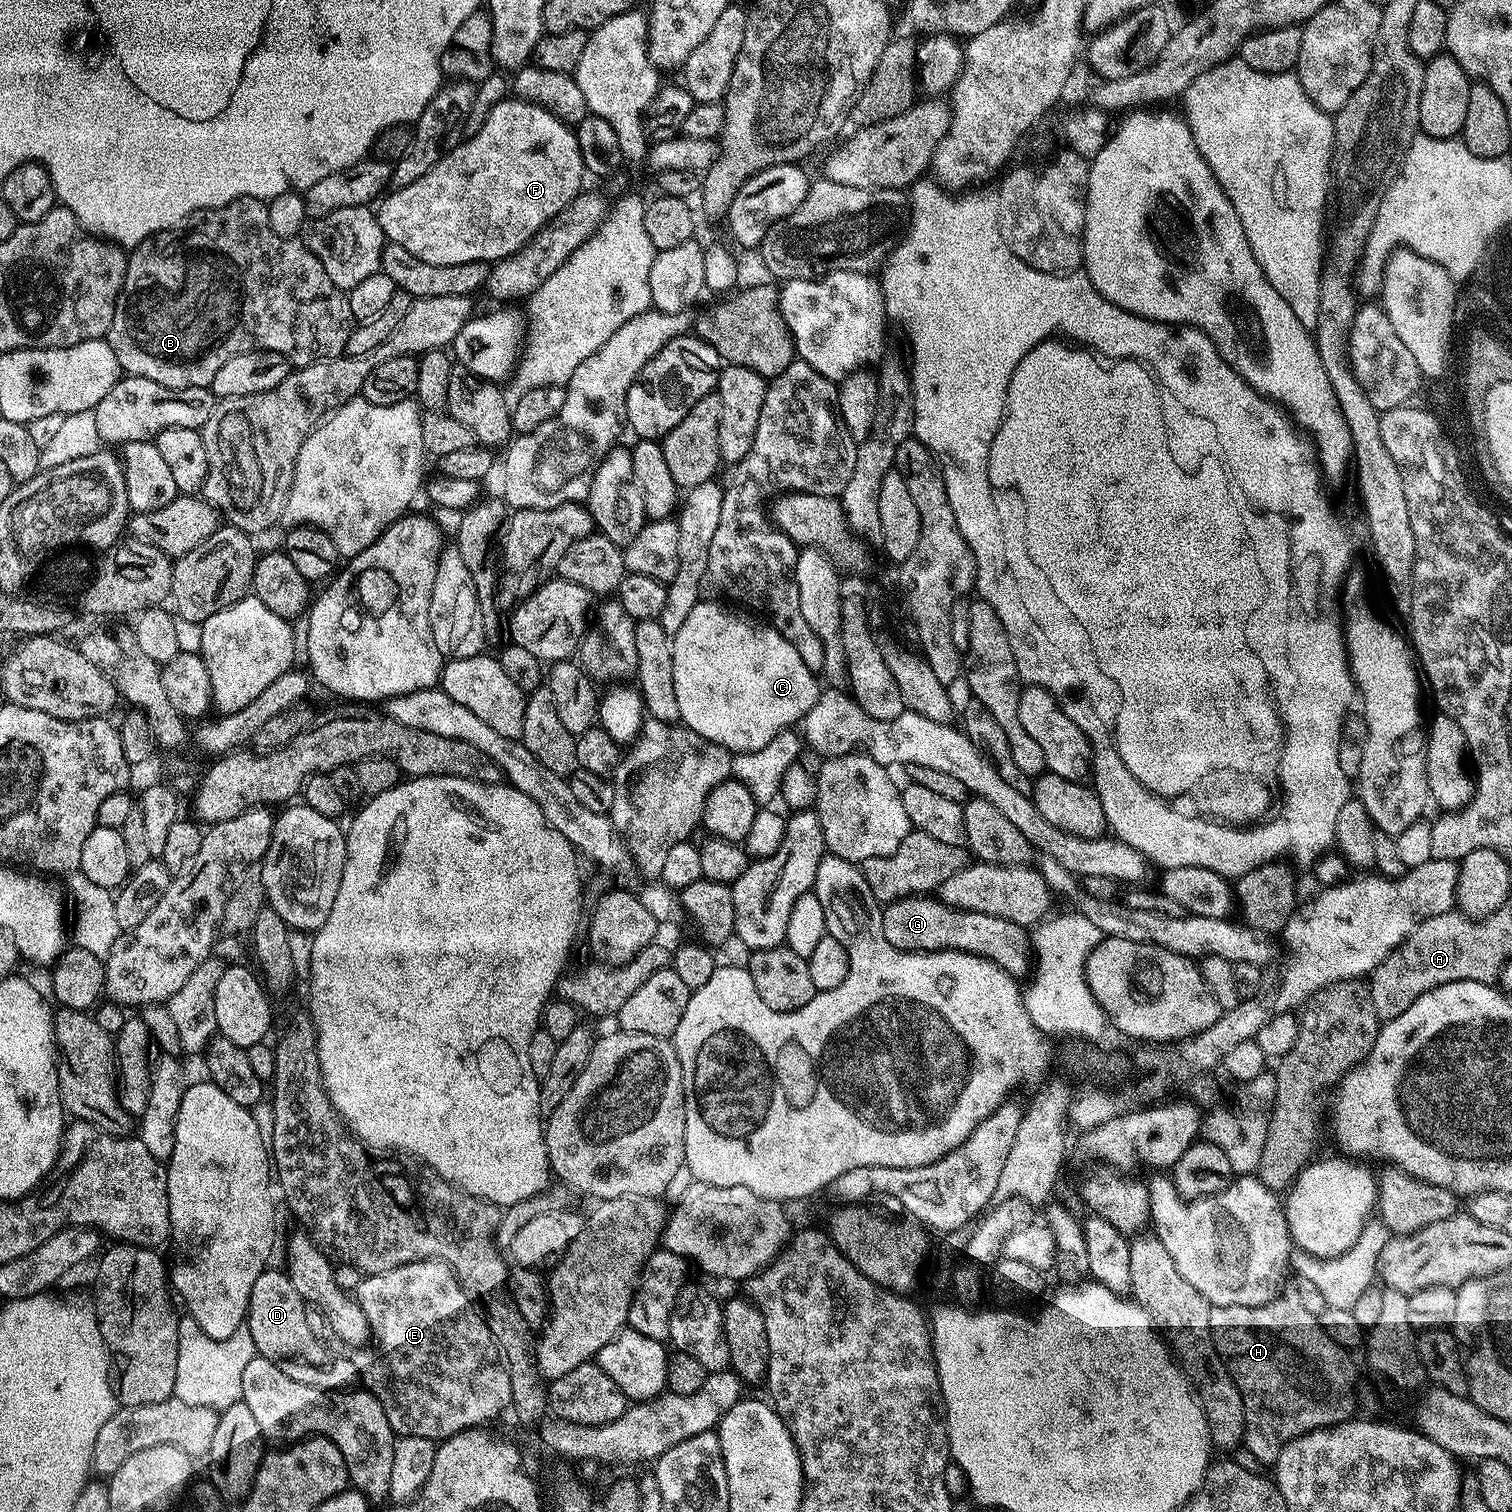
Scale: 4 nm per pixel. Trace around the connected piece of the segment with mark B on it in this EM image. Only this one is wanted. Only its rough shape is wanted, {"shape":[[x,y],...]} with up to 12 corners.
{"shape":[[268,205],[127,253],[124,376],[207,388],[260,344],[345,355],[345,289]]}

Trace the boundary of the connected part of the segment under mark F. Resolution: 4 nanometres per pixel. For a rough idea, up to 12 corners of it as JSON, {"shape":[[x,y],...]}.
{"shape":[[504,98],[389,191],[389,243],[507,261],[579,193],[577,133]]}

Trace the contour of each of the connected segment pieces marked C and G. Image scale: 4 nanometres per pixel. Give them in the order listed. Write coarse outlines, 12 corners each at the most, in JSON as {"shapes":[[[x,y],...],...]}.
{"shapes":[[[691,612],[680,720],[733,754],[799,725],[822,684],[776,628]],[[931,895],[883,909],[903,952],[972,952],[1020,973],[1021,925]]]}

